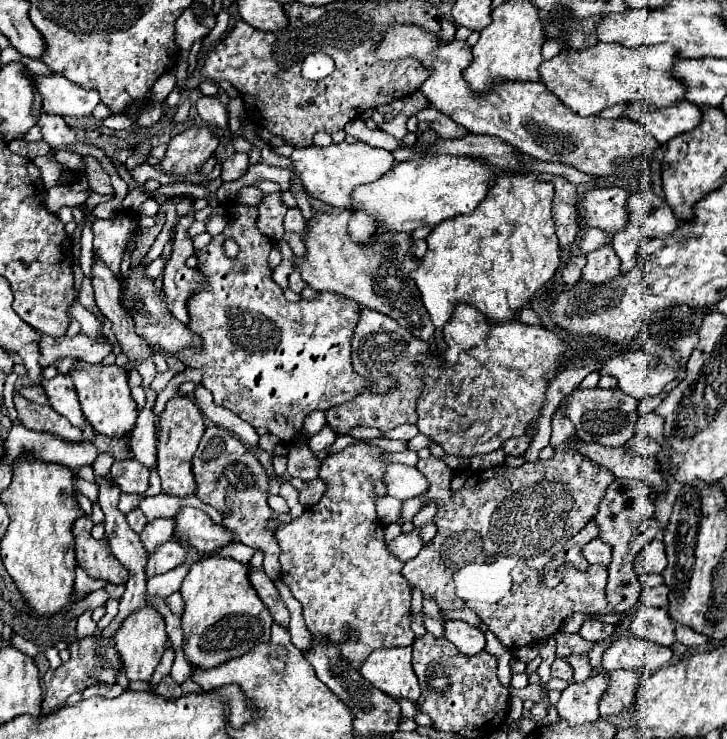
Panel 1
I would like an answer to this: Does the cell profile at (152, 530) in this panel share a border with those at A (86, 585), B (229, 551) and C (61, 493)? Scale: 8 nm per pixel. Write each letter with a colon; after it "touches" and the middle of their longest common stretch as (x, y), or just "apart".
A: apart
B: apart
C: apart

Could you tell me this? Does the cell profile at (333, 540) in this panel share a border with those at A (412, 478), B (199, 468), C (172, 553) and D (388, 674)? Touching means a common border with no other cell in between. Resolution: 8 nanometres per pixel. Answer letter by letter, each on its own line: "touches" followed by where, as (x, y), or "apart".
A: touches (385, 471)
B: touches (280, 553)
C: apart
D: touches (383, 647)

